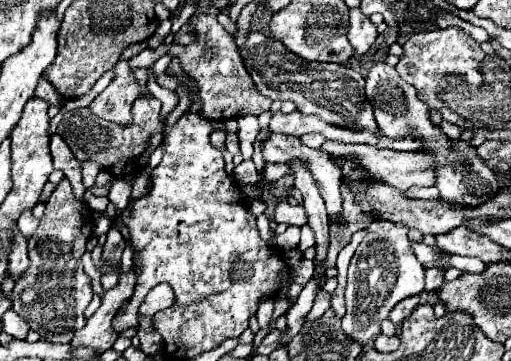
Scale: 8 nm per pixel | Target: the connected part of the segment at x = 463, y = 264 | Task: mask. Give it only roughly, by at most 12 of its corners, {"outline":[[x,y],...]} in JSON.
{"outline":[[444,254],[450,266],[462,272],[480,272],[478,258]]}

